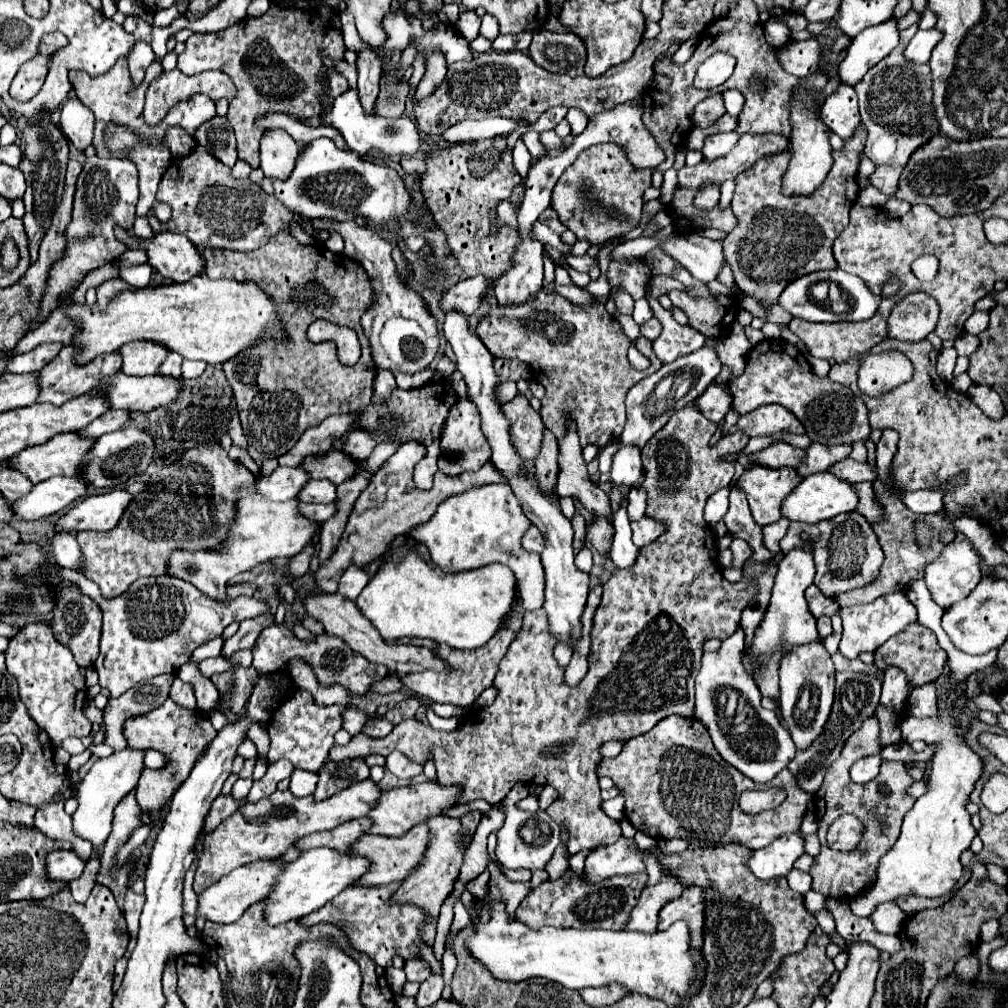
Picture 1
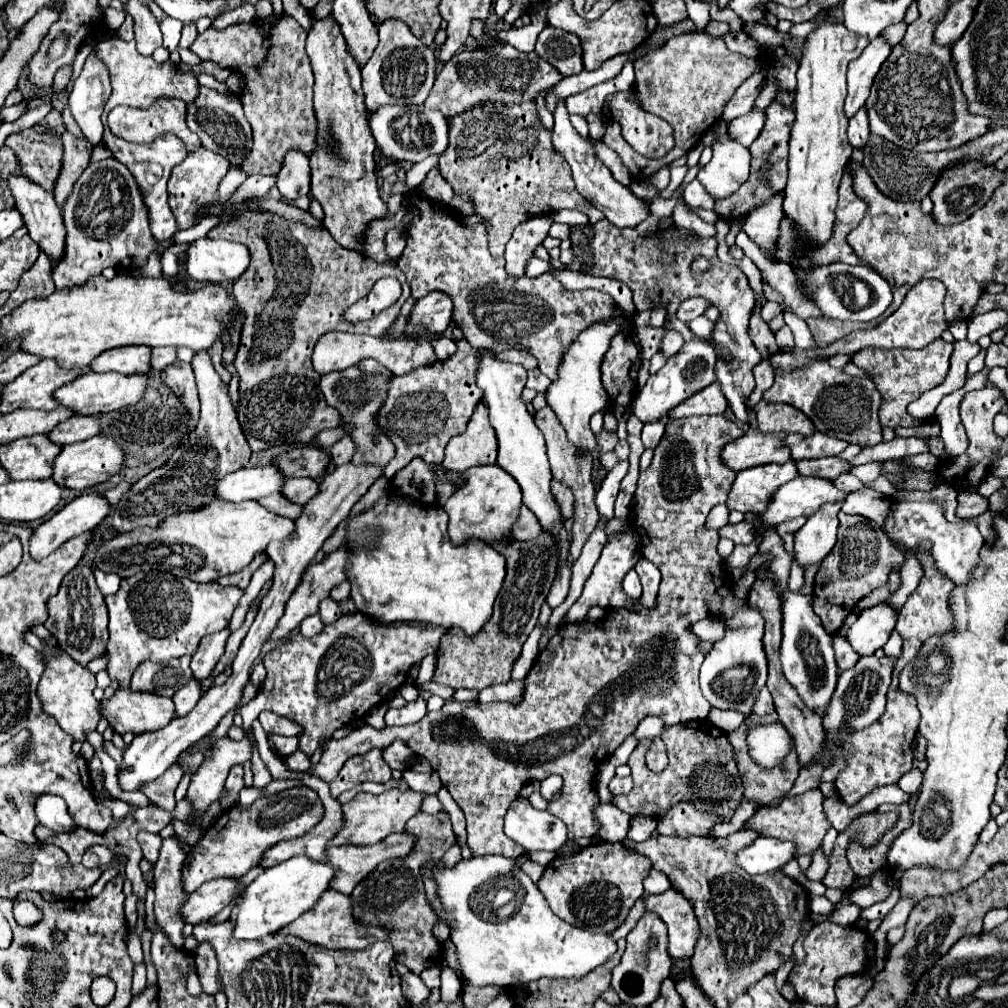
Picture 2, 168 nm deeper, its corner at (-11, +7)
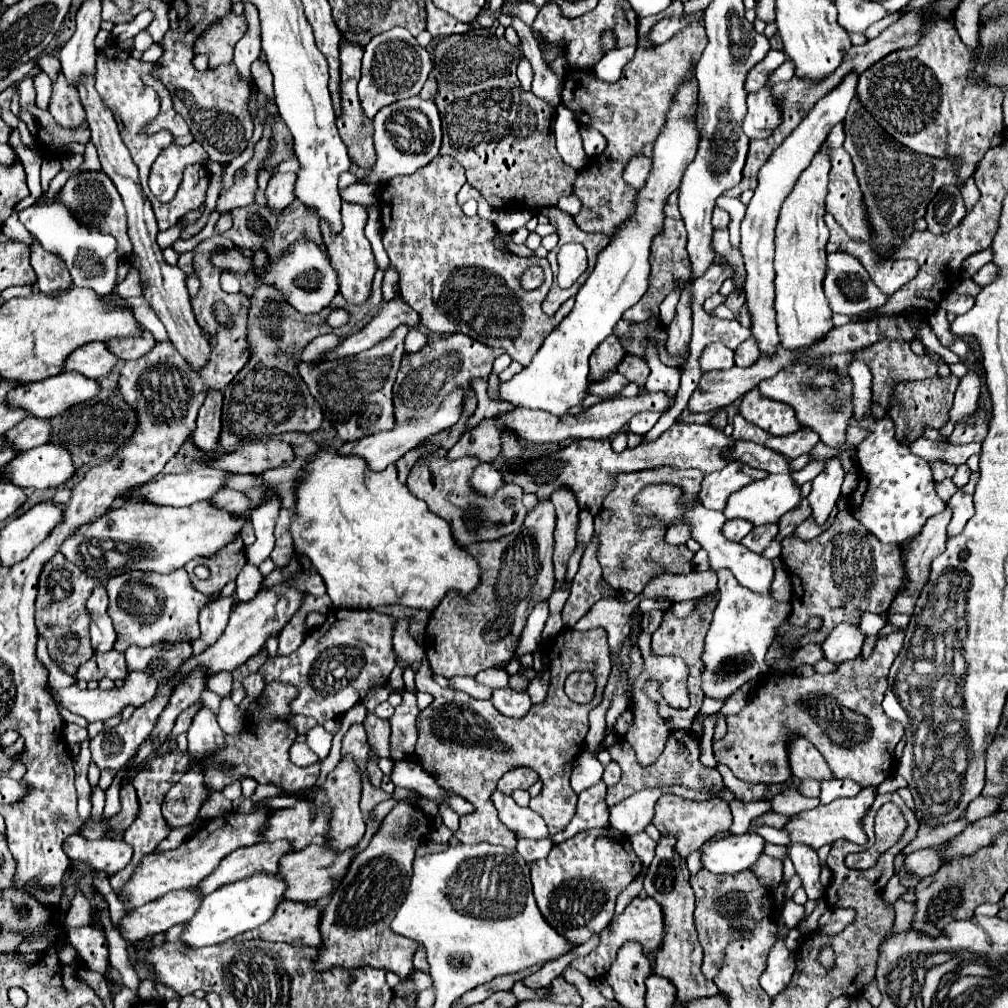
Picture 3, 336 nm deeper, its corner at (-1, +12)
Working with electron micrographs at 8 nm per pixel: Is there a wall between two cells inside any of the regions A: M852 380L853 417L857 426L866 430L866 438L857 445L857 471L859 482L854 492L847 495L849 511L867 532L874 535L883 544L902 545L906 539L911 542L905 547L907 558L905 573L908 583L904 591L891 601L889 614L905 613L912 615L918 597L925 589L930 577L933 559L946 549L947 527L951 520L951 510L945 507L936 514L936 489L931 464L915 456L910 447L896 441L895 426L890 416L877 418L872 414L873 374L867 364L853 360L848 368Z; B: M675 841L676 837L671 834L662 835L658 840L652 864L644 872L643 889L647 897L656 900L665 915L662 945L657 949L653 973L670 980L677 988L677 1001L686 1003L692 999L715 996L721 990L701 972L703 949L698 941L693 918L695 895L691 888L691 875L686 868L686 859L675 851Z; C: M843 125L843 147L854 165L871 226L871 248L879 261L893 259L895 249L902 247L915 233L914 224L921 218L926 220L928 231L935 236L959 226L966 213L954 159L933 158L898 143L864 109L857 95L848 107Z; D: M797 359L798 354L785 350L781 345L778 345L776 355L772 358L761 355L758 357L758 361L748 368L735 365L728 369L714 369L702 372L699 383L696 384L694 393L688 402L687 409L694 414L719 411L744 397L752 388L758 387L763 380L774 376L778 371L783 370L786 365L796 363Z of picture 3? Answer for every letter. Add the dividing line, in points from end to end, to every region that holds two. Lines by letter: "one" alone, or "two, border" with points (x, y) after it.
A: two, border (935, 515), (932, 515), (923, 524), (921, 530), (911, 539)
B: one
C: two, border (957, 184), (944, 186), (930, 200), (924, 217)
D: one

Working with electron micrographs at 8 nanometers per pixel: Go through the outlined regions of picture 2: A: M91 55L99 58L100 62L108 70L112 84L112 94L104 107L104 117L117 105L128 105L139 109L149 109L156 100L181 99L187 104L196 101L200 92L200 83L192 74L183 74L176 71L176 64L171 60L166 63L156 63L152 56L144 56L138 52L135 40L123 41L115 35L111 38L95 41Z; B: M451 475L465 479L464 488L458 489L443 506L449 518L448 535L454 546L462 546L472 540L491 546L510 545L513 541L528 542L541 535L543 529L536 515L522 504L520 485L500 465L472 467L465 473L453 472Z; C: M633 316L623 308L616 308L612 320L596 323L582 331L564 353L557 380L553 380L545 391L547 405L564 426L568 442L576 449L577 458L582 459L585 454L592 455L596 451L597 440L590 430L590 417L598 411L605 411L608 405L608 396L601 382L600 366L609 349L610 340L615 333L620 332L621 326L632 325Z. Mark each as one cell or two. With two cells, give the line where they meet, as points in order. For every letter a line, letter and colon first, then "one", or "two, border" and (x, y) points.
A: one
B: two, border (522, 504), (510, 533), (514, 540)
C: one

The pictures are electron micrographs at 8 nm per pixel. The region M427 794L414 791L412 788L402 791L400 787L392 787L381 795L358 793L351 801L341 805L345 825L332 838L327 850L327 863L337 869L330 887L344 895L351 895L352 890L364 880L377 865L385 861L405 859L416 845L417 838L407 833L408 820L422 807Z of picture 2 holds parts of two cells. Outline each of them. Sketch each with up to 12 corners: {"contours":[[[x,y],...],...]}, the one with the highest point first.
{"contours":[[[392,787],[341,805],[329,846],[370,845],[402,833],[427,794]],[[404,830],[370,845],[329,846],[330,887],[344,895],[377,865],[405,859],[417,838]]]}

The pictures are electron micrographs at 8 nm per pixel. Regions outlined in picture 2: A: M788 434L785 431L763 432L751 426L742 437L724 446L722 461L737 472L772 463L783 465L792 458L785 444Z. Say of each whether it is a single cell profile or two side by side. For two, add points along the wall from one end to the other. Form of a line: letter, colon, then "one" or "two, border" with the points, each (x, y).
A: one

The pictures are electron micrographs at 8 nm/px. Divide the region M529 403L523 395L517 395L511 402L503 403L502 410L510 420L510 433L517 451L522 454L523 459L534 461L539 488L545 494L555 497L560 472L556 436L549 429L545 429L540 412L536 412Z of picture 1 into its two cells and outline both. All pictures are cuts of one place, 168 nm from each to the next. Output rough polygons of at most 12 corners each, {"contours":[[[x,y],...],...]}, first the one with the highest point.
{"contours":[[[523,395],[503,403],[523,459],[540,455],[546,429]],[[544,431],[534,460],[539,488],[555,497],[560,468],[556,436]]]}

